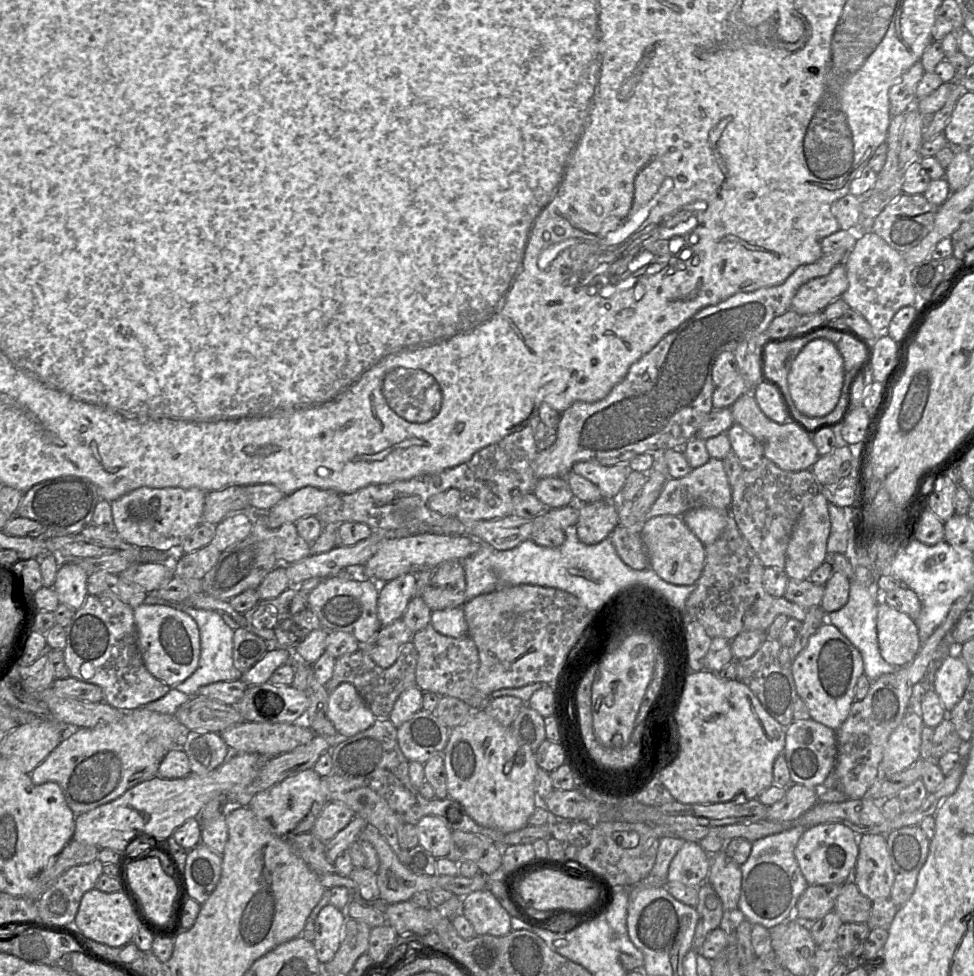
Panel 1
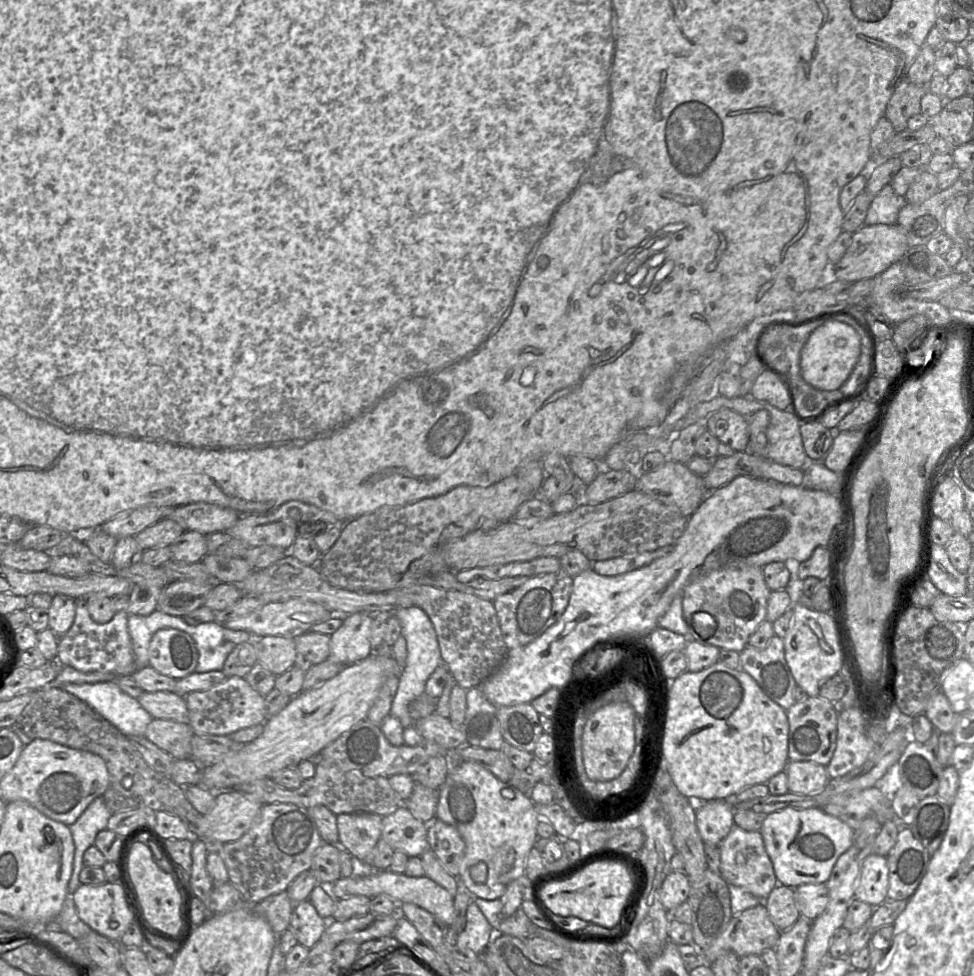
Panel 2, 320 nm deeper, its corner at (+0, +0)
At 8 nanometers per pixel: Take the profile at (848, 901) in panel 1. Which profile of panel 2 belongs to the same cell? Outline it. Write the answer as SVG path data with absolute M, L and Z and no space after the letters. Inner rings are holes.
M825 883L802 884L794 889L794 893L801 917L810 921L820 916L829 902L829 892Z

